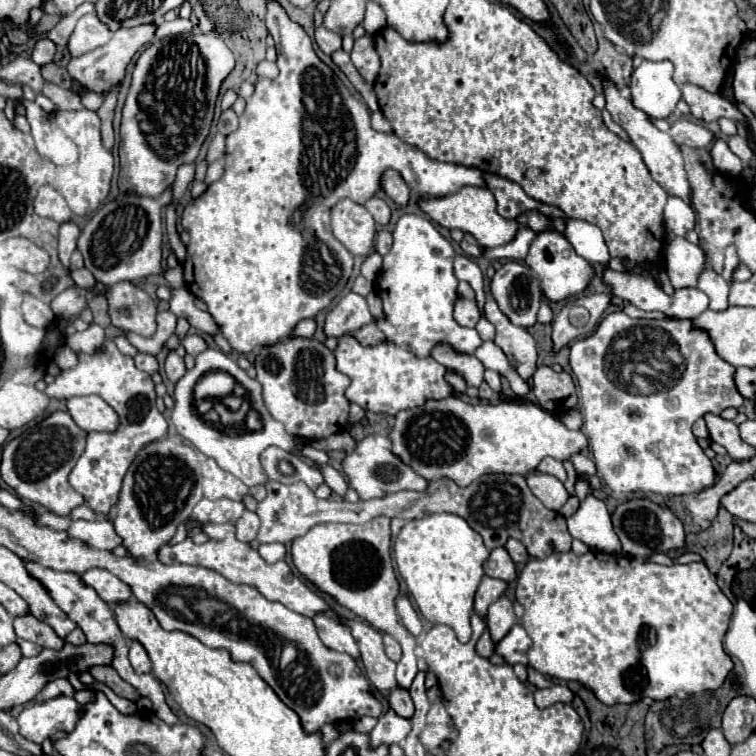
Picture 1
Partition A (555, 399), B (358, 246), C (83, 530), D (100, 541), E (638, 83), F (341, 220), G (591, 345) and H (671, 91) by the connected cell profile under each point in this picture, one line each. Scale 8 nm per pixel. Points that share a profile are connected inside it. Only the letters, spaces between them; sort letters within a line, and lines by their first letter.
A
B F
C D
E H
G

